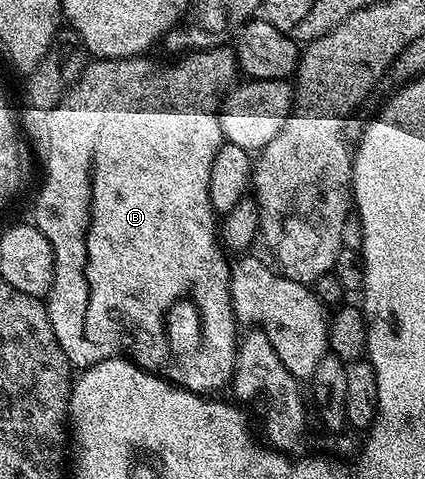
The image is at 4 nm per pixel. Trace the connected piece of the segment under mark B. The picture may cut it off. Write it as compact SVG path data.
M226 46L187 52L179 55L175 64L157 64L146 59L150 58L132 56L128 60L95 59L87 63L84 74L80 74L78 81L66 91L64 99L45 113L46 181L38 192L38 205L32 217L54 251L54 281L45 305L50 312L56 338L75 369L85 370L105 360L129 358L139 368L153 372L188 392L214 394L217 388L225 384L227 387L234 379L240 325L234 318L230 301L232 264L220 243L220 224L208 198L208 174L212 170L212 158L216 158L216 150L220 150L224 142L218 117L220 105L235 87L240 69L233 51Z

